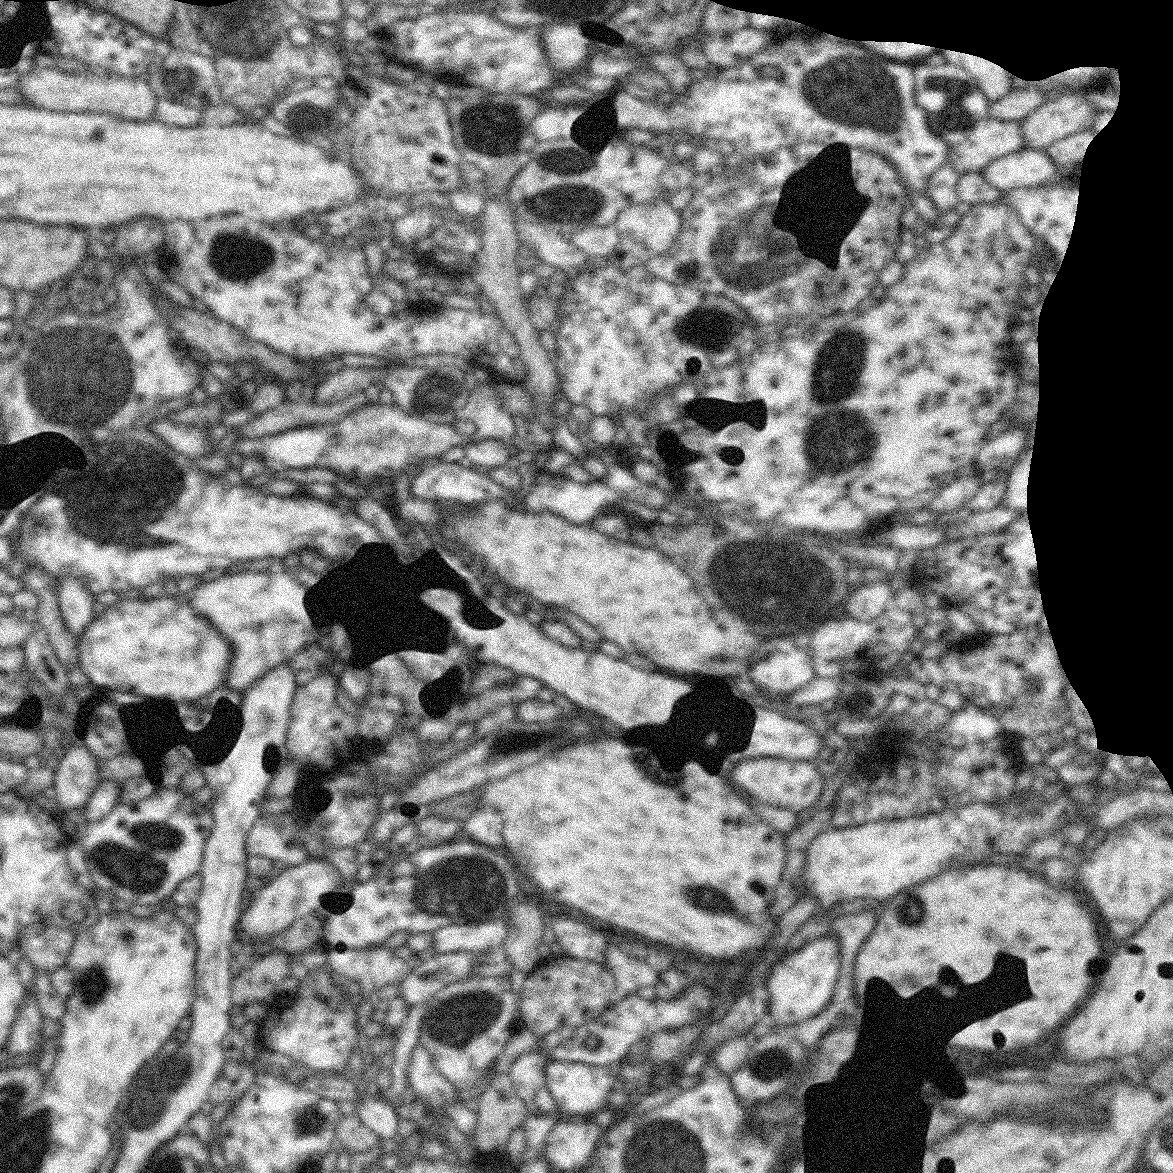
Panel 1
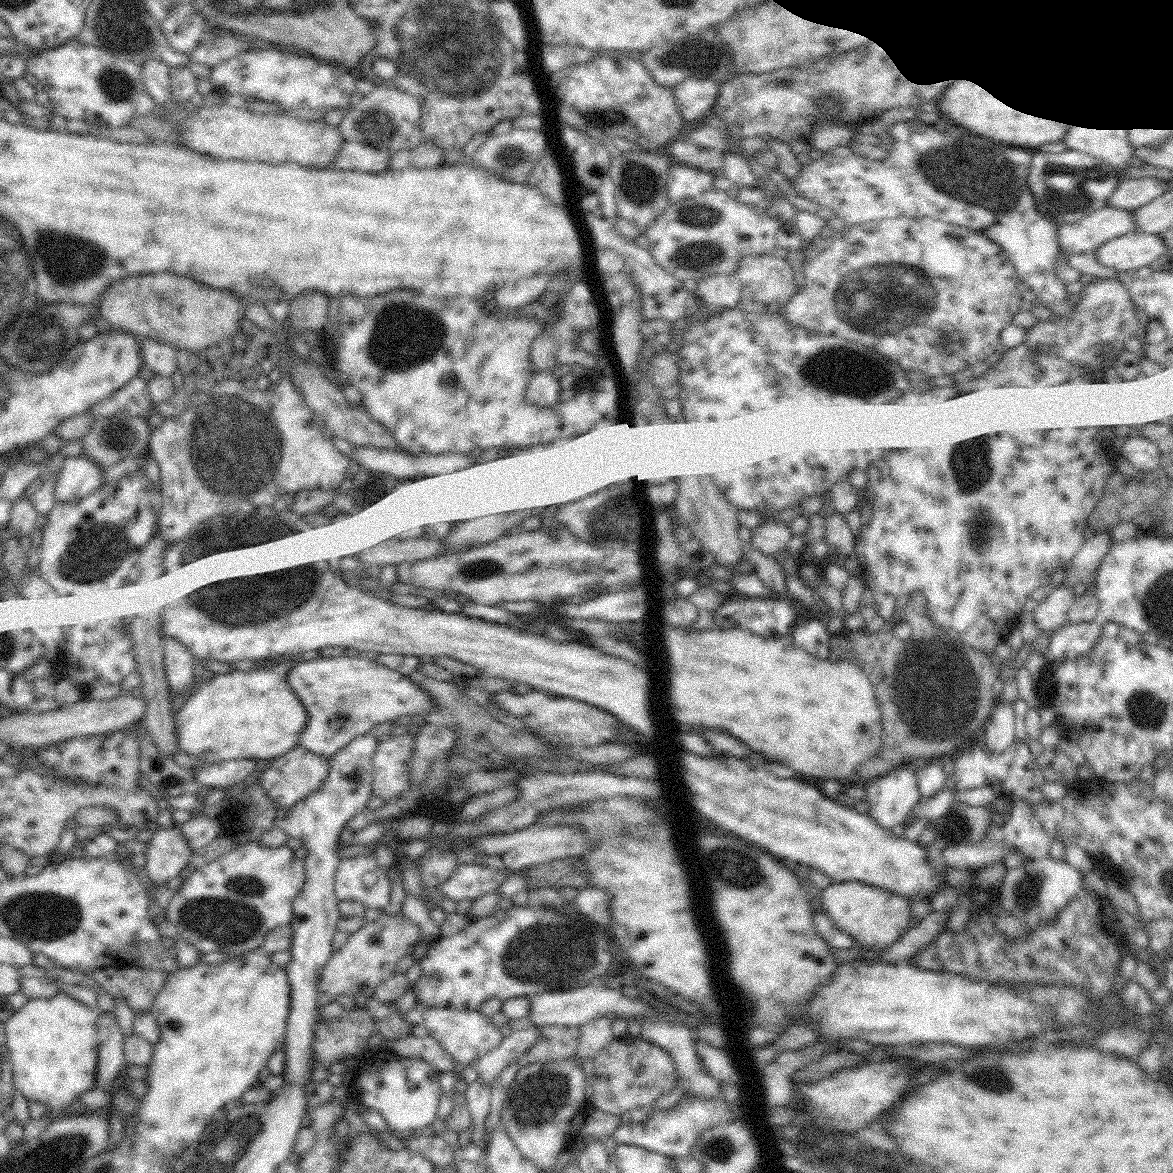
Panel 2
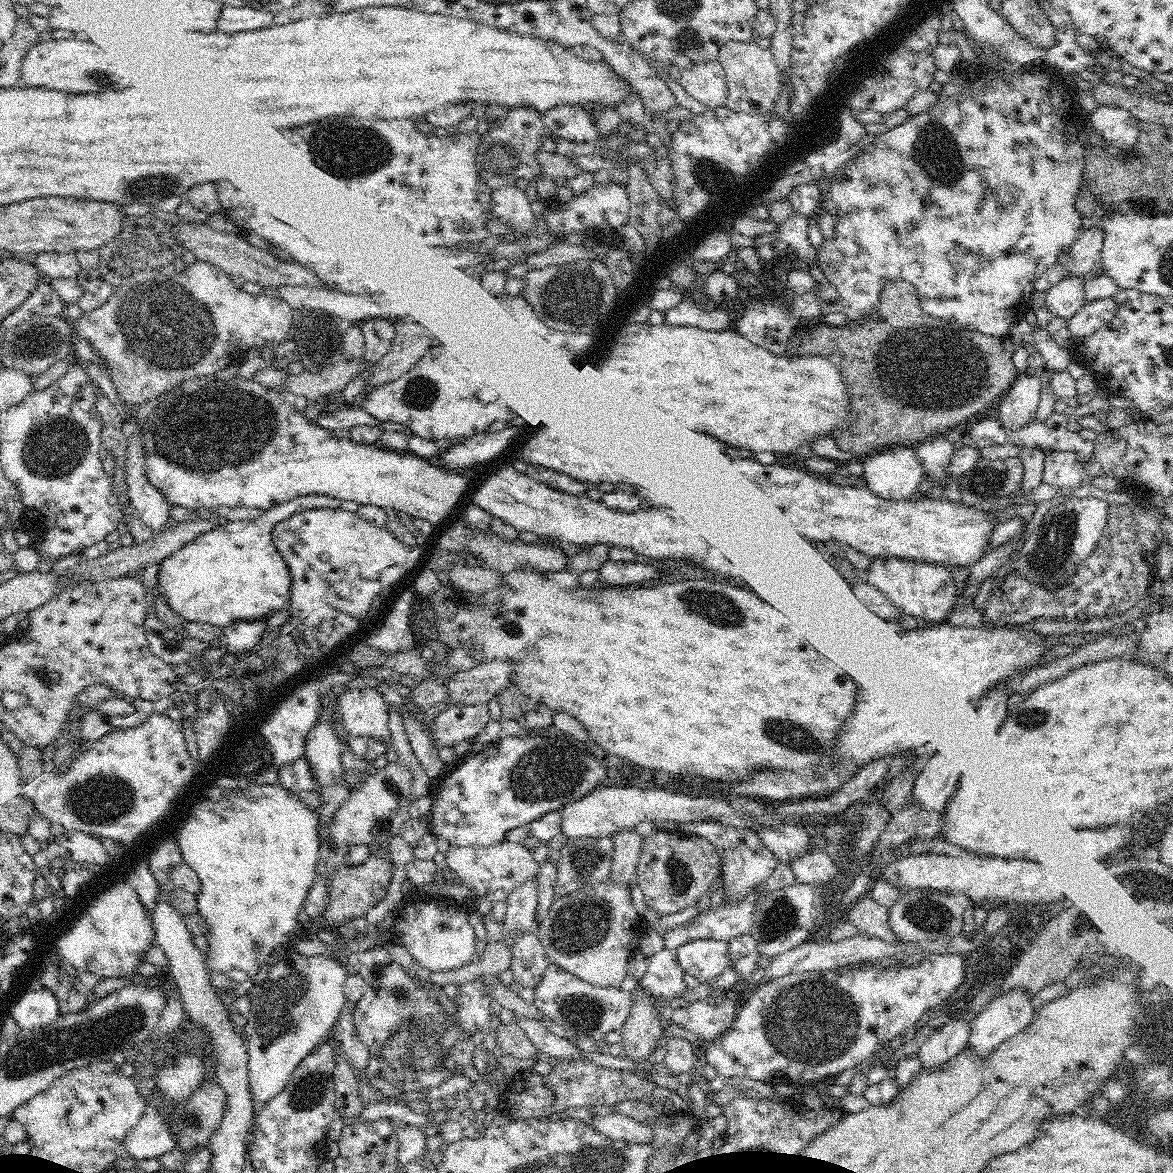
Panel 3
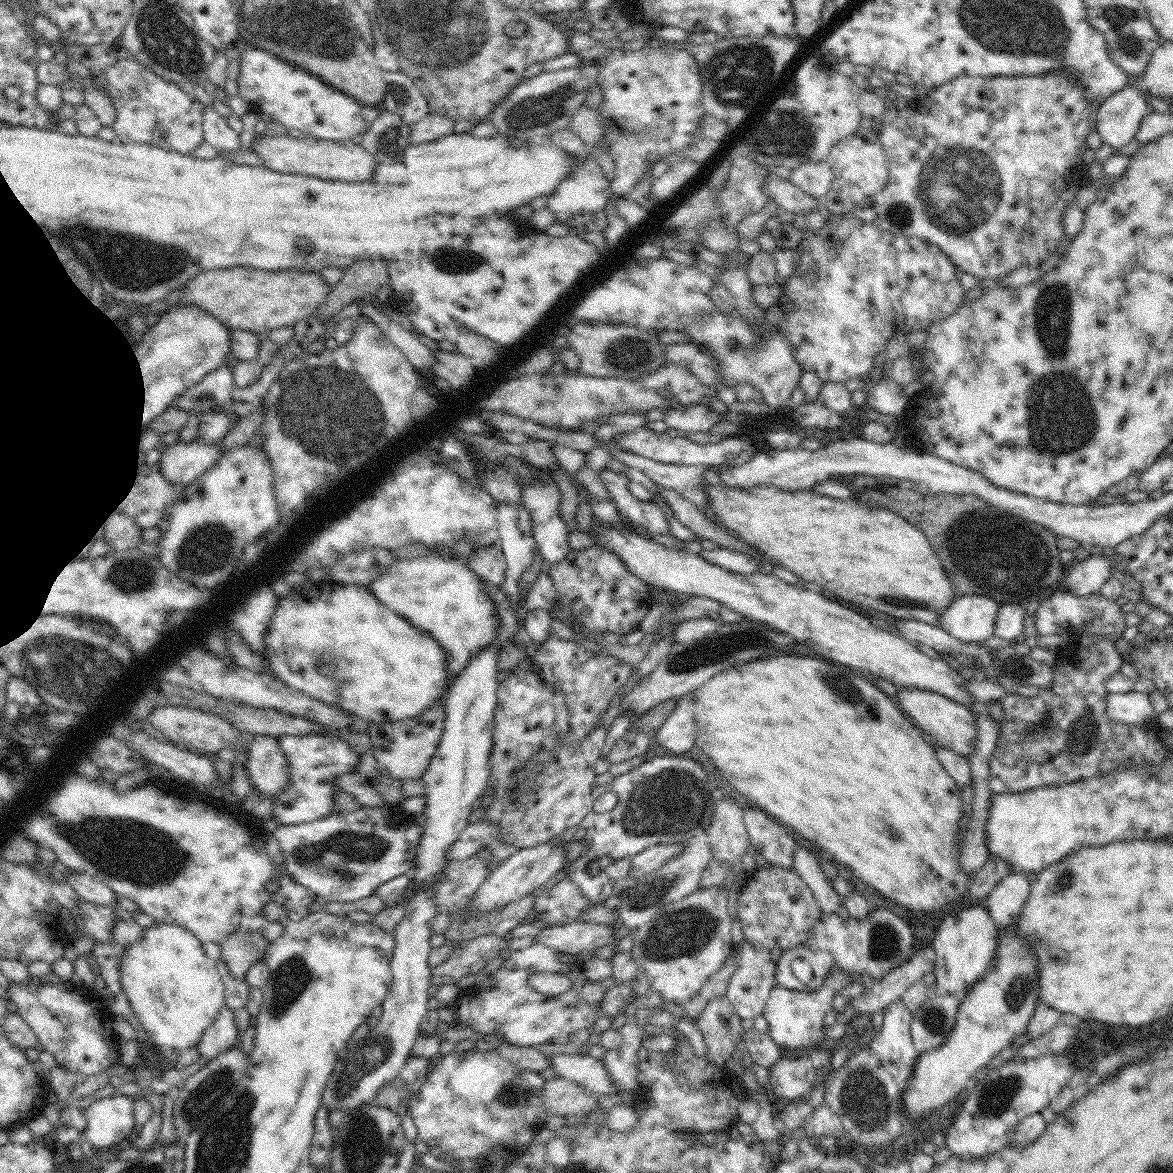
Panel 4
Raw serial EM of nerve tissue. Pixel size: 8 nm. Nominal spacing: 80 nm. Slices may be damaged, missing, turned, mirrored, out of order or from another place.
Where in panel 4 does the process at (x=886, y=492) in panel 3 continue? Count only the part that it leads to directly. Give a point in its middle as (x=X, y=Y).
(x=974, y=618)

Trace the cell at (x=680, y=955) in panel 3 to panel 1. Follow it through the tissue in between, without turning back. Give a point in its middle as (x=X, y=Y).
(x=580, y=1089)

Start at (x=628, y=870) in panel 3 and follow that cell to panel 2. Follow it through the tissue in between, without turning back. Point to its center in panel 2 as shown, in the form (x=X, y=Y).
(x=596, y=1037)

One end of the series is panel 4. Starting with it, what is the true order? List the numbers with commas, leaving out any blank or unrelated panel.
4, 1, 2, 3

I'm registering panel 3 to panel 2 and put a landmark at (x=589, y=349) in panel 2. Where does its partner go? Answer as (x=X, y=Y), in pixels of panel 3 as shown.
(x=543, y=165)

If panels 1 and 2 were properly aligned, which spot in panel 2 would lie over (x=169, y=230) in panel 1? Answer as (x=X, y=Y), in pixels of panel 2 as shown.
(x=338, y=304)

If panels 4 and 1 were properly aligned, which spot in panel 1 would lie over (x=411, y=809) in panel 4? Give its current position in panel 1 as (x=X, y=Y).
(x=199, y=798)

